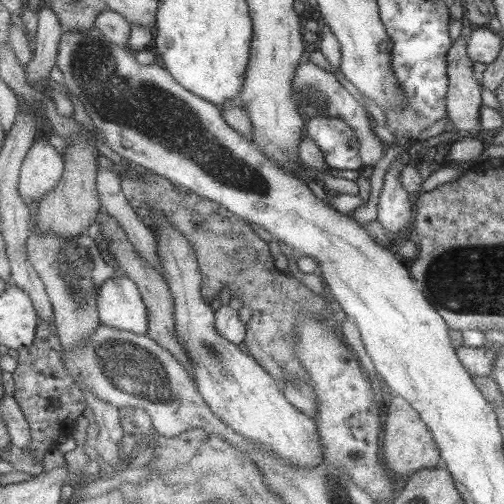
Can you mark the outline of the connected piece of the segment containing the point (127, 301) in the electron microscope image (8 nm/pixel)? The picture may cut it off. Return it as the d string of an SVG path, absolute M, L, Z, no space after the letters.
M124 274L111 276L99 288L100 324L137 334L147 332L147 311L136 283Z

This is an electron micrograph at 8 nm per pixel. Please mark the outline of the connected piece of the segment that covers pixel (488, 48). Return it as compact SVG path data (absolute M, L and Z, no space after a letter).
M487 26L474 27L466 41L466 56L484 65L495 60L503 40Z

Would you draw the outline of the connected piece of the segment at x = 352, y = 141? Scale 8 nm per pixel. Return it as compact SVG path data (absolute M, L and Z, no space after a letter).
M311 118L304 126L304 131L323 153L325 164L331 169L361 172L363 164L358 155L355 132L343 120Z

